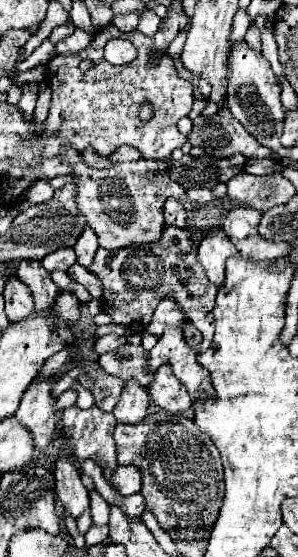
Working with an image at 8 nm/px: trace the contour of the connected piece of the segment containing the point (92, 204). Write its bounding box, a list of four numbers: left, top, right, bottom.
[63,143,185,249]

